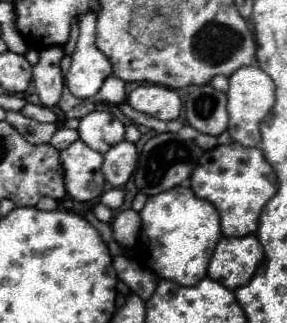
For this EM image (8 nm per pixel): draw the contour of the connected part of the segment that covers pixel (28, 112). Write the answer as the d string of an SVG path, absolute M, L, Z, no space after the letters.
M27 103L27 105L21 109L21 113L23 113L25 117L31 117L31 119L35 119L35 121L57 123L57 115L55 115L51 109L43 107L43 105L31 105L31 103Z

